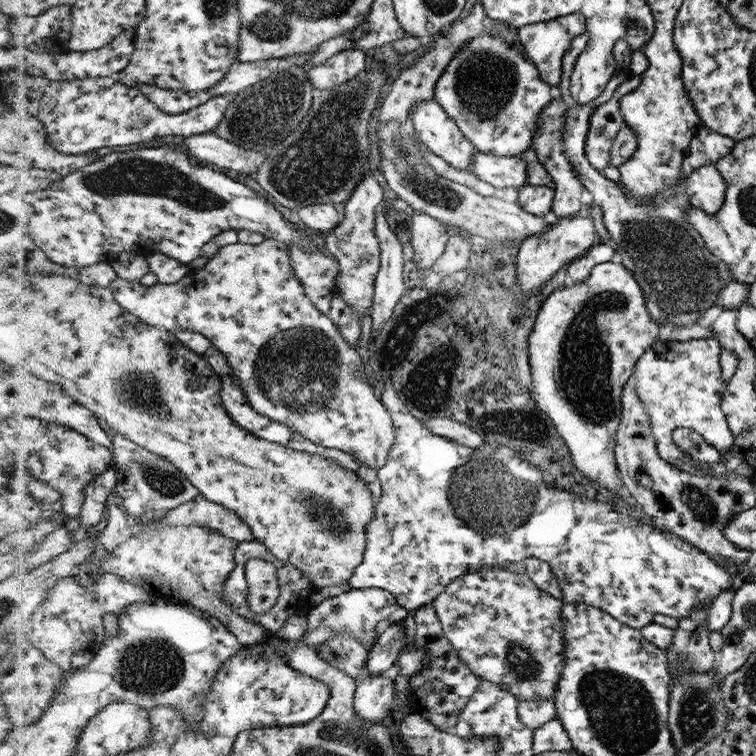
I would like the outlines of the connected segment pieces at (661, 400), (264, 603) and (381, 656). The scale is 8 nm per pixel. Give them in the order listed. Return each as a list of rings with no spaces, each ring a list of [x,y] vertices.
[[[714,338],[684,342],[656,341],[656,344],[640,358],[632,374],[636,381],[636,394],[646,407],[647,413],[651,415],[659,455],[678,471],[717,476],[714,470],[702,466],[678,447],[674,441],[677,428],[689,427],[696,430],[722,455],[735,444],[736,436],[731,433],[727,417],[722,411],[723,395],[727,391],[728,382],[723,377],[722,365],[719,363],[722,352],[722,343]]]
[[[256,557],[248,562],[246,576],[249,582],[250,596],[248,603],[254,612],[268,612],[276,605],[280,589],[278,572],[270,561]]]
[[[404,621],[393,623],[380,630],[375,643],[368,651],[367,659],[365,660],[365,668],[369,674],[382,674],[386,672],[390,666],[397,660],[398,653],[406,644],[406,627]]]

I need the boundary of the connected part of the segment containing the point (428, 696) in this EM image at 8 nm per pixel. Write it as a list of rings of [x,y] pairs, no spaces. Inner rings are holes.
[[[432,603],[416,609],[414,618],[416,623],[414,644],[426,649],[432,657],[429,657],[429,662],[425,664],[425,670],[413,674],[411,678],[409,710],[423,715],[440,730],[449,732],[456,726],[461,710],[476,692],[482,679],[463,662],[451,642],[444,636],[440,619]]]

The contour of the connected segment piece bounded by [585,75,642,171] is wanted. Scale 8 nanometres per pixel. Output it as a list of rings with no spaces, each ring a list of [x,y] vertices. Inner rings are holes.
[[[641,75],[630,76],[611,94],[612,98],[591,112],[591,121],[585,140],[586,155],[596,170],[602,171],[603,168],[610,165],[610,153],[614,139],[624,125],[619,100],[625,94],[637,90],[641,83]]]

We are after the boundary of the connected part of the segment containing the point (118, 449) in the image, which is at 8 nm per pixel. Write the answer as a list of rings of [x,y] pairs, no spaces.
[[[120,433],[115,435],[113,441],[120,476],[117,490],[129,514],[139,517],[144,512],[171,511],[184,503],[196,500],[201,494],[201,490],[188,478],[188,475],[170,460],[162,458]]]

